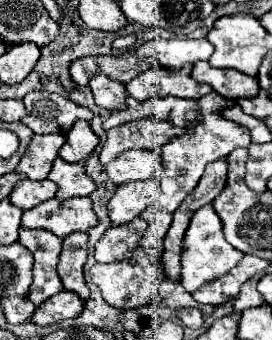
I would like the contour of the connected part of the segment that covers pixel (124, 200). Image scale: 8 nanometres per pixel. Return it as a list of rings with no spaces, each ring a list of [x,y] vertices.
[[[154,177],[148,181],[120,185],[108,203],[108,215],[112,219],[112,225],[126,225],[134,217],[142,215],[146,207],[158,201],[158,193],[160,185]]]

